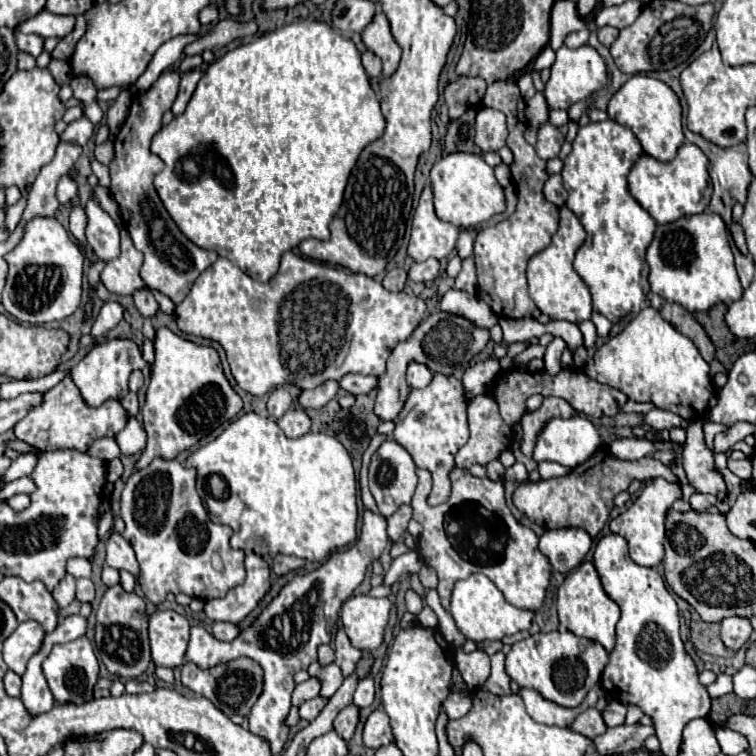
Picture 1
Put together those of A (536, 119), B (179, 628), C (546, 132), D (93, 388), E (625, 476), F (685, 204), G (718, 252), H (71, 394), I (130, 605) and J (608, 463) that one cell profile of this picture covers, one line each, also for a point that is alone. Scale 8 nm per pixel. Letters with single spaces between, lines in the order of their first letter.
A
B
C
D
E J
F
G
H
I

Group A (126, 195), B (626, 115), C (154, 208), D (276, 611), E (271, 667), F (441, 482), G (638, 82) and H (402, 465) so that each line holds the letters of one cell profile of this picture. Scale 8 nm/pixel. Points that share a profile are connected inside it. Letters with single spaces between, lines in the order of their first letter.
A C
B G
D E
F
H

